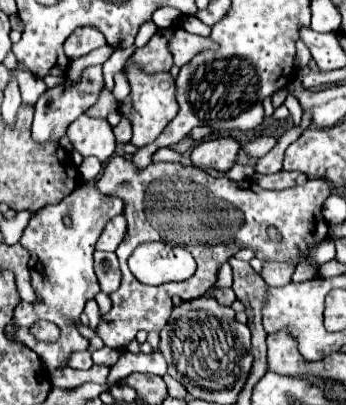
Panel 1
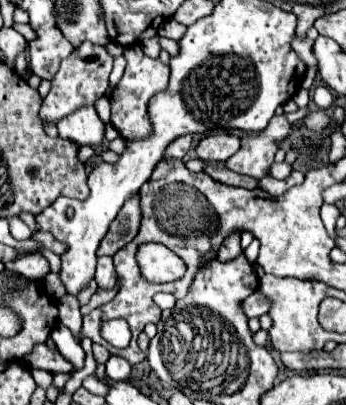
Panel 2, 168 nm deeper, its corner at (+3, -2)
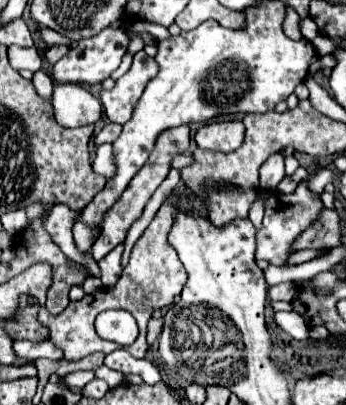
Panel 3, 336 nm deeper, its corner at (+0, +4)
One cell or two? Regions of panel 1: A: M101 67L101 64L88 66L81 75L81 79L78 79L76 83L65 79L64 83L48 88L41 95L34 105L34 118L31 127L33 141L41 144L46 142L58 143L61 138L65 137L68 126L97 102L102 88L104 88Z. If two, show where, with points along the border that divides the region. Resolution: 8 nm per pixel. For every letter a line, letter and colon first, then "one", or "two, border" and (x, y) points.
A: one

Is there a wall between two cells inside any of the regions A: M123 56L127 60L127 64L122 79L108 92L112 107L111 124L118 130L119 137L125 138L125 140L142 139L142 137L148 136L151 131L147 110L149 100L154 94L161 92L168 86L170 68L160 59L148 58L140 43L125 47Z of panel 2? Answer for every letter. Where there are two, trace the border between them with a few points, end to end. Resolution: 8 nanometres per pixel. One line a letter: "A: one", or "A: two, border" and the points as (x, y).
A: one

